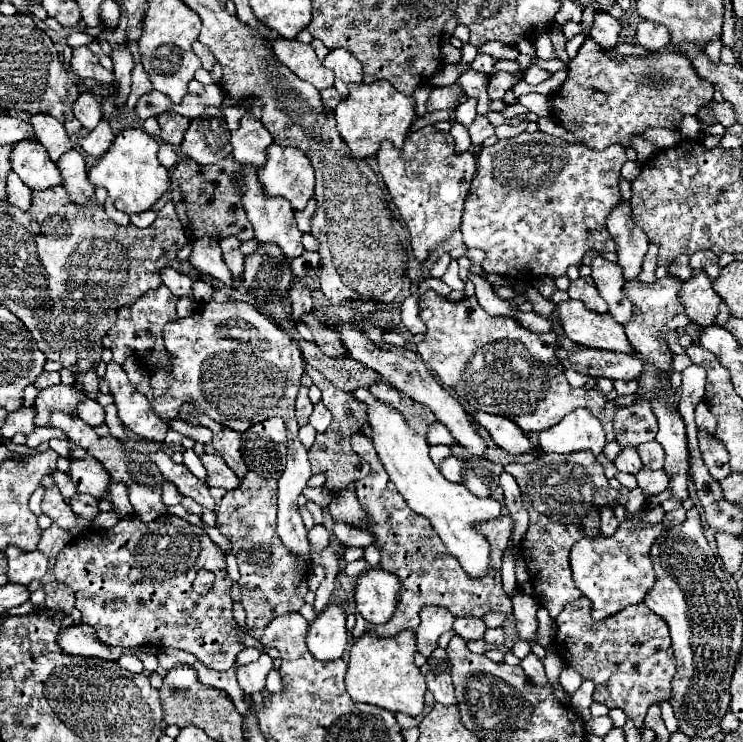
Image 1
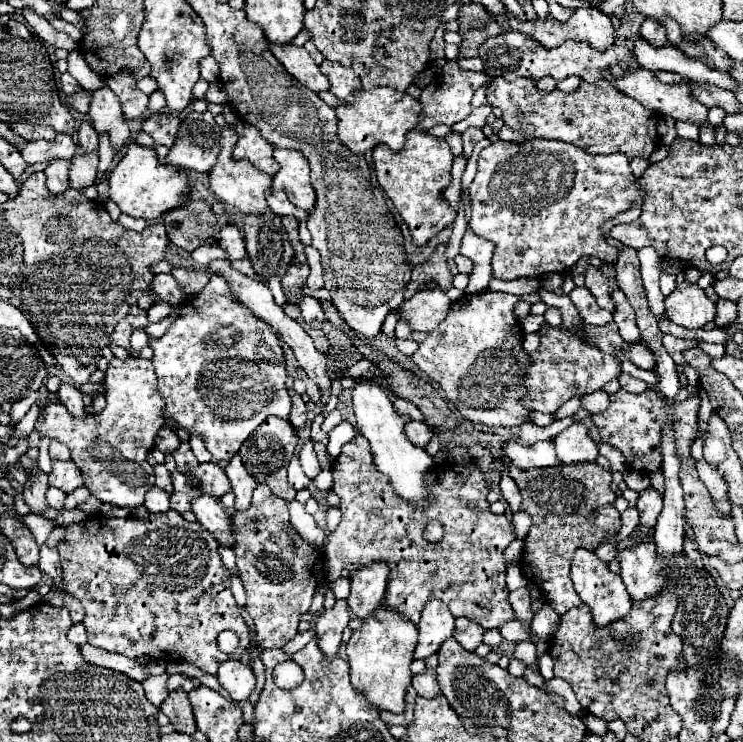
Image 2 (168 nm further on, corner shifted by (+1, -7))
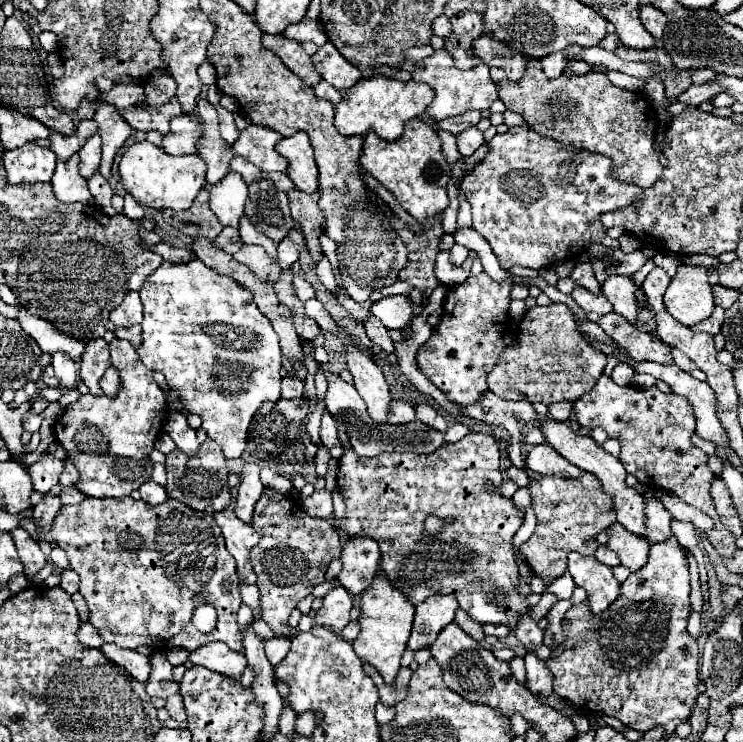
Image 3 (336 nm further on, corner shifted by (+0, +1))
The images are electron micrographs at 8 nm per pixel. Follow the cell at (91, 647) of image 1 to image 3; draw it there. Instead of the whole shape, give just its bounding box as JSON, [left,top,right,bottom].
[101,644,151,684]

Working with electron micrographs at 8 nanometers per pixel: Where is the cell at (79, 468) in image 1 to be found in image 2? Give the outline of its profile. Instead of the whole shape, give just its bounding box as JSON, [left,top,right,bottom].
[48,462,84,494]

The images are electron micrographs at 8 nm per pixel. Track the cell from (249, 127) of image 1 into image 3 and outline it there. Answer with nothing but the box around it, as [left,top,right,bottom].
[231,126,287,172]

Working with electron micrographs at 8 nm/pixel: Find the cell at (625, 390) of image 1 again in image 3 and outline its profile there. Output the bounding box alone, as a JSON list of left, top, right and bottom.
[611,362,633,386]

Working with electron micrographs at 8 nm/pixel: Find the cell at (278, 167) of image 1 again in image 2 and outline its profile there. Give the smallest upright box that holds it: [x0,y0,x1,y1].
[272,150,316,210]

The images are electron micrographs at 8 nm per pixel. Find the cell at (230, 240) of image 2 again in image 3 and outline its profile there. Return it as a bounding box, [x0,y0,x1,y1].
[209,172,247,228]

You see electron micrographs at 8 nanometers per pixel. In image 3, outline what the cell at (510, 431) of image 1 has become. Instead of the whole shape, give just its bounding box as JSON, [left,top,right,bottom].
[525,444,583,478]

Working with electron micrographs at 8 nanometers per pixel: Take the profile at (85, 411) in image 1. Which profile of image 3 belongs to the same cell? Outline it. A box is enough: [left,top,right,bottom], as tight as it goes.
[53,352,77,390]

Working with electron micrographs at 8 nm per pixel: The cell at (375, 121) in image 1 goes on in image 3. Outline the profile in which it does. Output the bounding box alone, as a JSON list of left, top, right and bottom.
[335,76,435,142]

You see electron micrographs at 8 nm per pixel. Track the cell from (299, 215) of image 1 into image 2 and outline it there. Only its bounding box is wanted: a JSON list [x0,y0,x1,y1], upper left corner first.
[268,190,310,222]

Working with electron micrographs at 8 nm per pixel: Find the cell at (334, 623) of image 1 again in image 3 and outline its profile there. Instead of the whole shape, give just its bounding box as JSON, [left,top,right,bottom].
[315,586,353,632]

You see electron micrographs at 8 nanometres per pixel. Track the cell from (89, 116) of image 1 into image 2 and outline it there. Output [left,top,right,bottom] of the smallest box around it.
[78,122,98,152]

